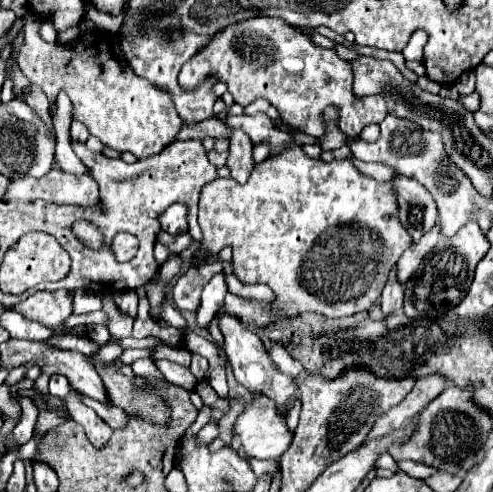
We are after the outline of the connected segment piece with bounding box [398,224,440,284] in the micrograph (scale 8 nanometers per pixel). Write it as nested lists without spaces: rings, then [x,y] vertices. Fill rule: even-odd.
[[[436,224],[436,226],[434,226],[432,230],[428,230],[418,242],[412,242],[412,246],[404,250],[404,254],[402,254],[400,260],[398,260],[398,280],[400,280],[402,284],[416,274],[416,270],[420,268],[424,256],[436,246],[438,238],[440,238],[440,226]]]

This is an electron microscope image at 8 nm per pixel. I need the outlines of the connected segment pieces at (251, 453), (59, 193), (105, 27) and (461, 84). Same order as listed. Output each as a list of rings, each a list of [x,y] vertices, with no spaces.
[[[258,396],[246,404],[244,412],[236,418],[232,432],[234,436],[240,436],[240,450],[246,458],[278,460],[292,442],[292,434],[288,434],[288,428],[286,428],[286,416],[280,416],[272,400],[268,400],[266,396]]]
[[[50,170],[42,178],[24,176],[20,180],[10,180],[8,192],[2,202],[34,202],[46,200],[54,204],[74,204],[82,208],[92,208],[100,204],[98,184],[90,176],[72,176],[66,172]]]
[[[86,4],[85,7],[89,8],[86,11],[87,18],[94,22],[96,28],[112,34],[118,32],[118,29],[120,29],[124,20],[124,16],[126,16],[125,10],[118,16],[108,16],[107,14],[96,10],[91,4]]]
[[[464,72],[454,86],[458,88],[458,94],[460,94],[460,96],[472,94],[472,92],[474,92],[474,72]]]

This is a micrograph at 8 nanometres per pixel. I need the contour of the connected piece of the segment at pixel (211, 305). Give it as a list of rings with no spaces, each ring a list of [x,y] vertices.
[[[220,272],[202,290],[202,300],[200,300],[200,306],[196,310],[196,326],[198,328],[206,328],[212,322],[214,314],[222,308],[226,294],[228,294],[228,290],[224,284],[224,276]]]

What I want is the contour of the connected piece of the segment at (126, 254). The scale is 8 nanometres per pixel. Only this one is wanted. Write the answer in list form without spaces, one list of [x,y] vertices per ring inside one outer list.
[[[116,234],[114,236],[116,260],[126,262],[126,260],[134,258],[136,256],[136,248],[138,248],[138,240],[132,234]]]

